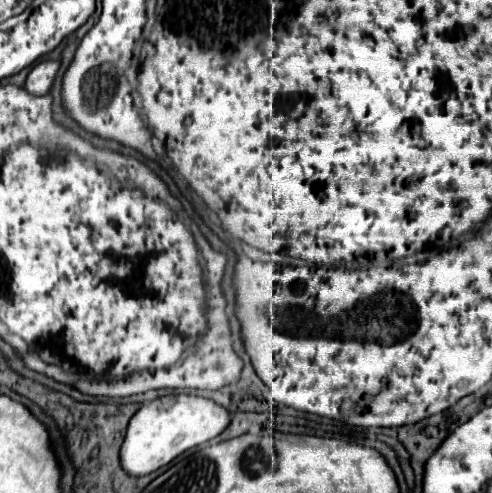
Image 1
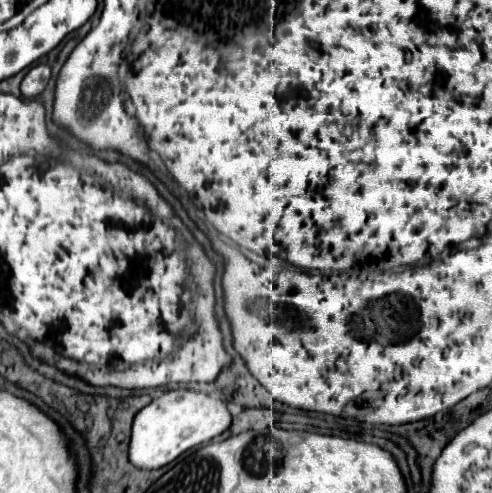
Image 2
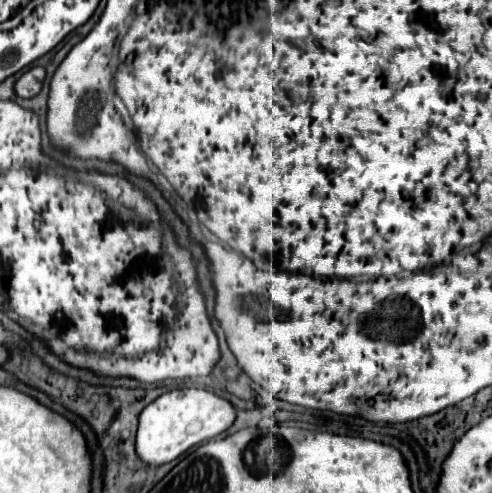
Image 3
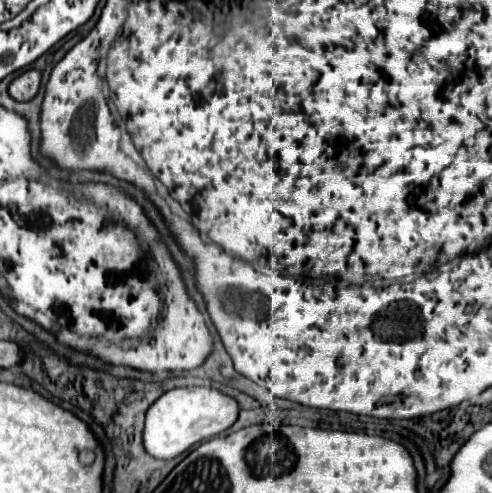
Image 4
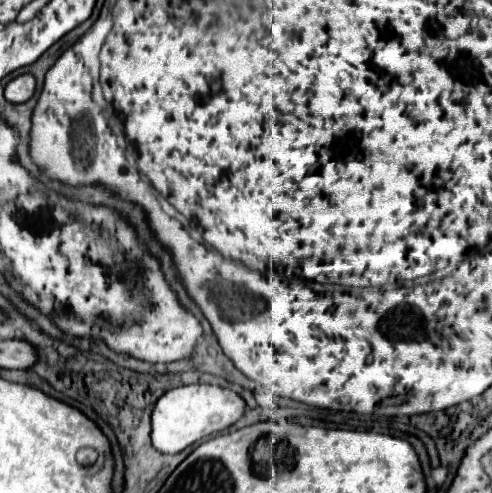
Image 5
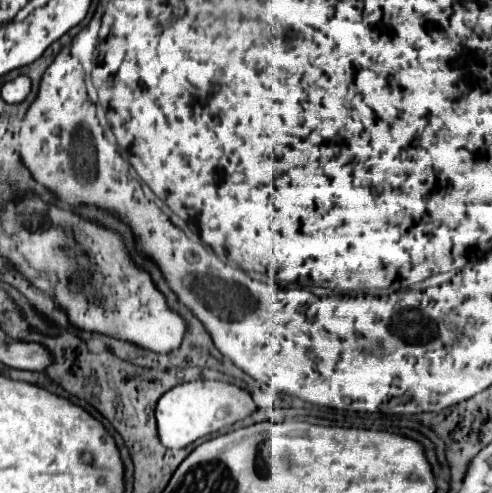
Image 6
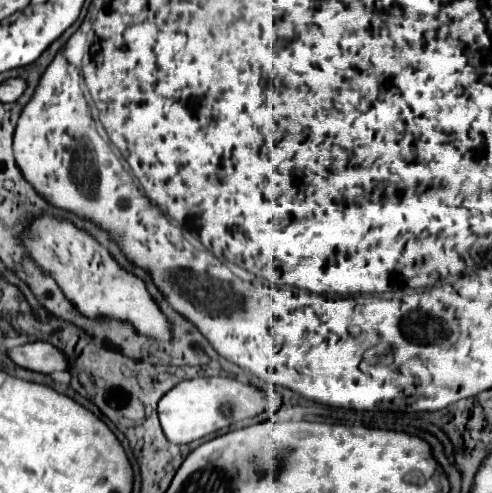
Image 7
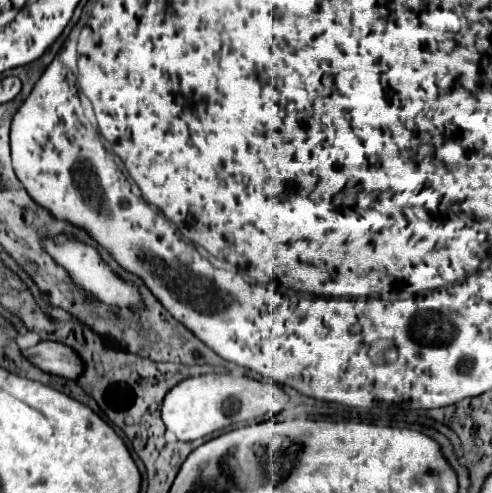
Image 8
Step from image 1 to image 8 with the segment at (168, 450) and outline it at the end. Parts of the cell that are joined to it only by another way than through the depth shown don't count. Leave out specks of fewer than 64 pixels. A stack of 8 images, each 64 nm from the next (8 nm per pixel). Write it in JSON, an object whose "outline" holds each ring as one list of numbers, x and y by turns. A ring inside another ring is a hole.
{"outline":[[202,374,178,382,166,394,162,406,162,420,174,438,188,442,238,422,254,420,266,414,276,414,286,406,286,402,288,394,274,382,264,384,248,376,232,374]]}

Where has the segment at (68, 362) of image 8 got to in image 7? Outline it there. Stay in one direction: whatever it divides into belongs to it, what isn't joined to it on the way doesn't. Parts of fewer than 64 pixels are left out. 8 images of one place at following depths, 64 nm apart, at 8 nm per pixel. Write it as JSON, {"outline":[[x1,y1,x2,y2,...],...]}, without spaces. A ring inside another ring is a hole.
{"outline":[[32,342,26,346,10,348,10,358,28,370,36,370,42,374,52,372,66,372,68,370,68,358,62,350,52,346,50,342]]}

